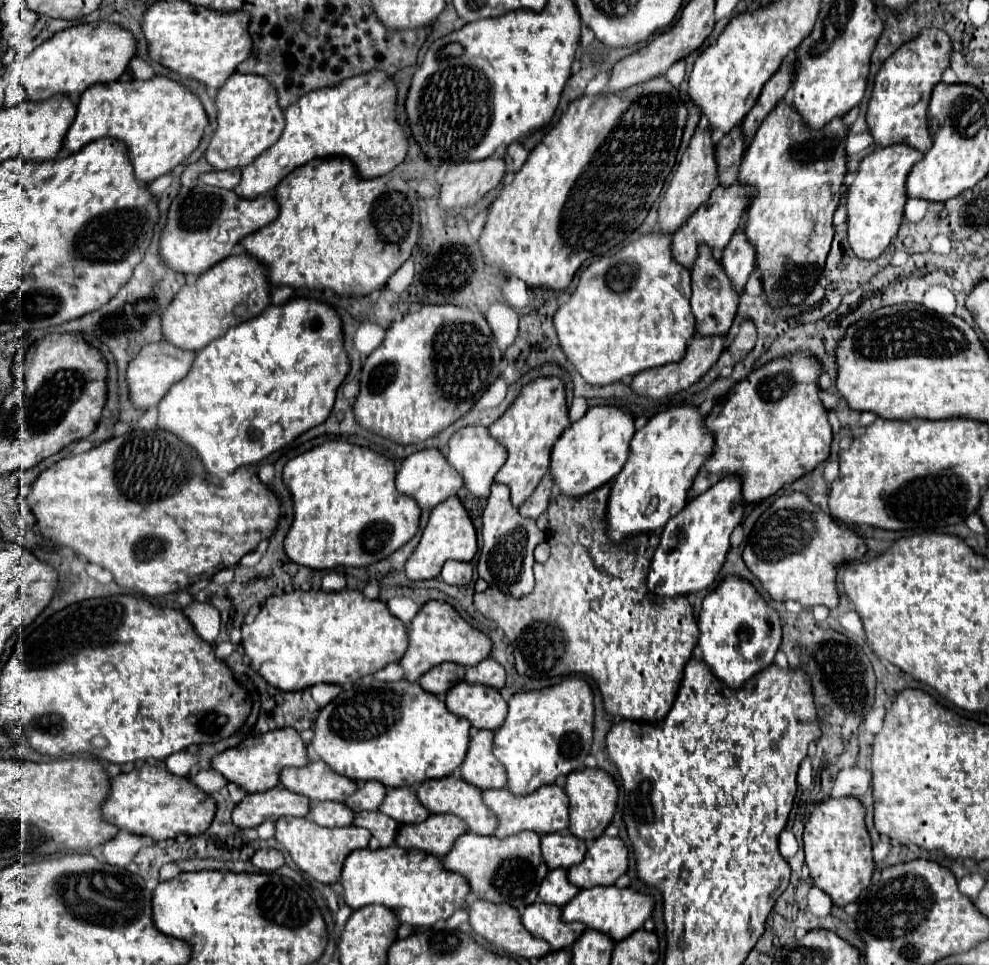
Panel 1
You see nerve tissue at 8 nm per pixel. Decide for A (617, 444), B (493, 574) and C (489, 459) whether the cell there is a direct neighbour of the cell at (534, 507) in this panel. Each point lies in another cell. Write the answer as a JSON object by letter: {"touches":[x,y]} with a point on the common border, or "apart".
{"A":{"touches":[551,478]},"B":{"touches":[524,516]},"C":"apart"}

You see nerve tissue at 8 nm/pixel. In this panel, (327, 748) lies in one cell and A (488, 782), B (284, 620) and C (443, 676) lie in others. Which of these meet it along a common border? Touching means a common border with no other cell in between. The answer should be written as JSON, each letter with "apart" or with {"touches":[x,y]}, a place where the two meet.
{"A":{"touches":[466,751]},"B":{"touches":[352,683]},"C":{"touches":[428,692]}}

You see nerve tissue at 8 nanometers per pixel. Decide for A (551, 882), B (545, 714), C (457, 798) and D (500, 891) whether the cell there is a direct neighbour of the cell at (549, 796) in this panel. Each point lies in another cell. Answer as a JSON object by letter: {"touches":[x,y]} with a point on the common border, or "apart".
{"A":"apart","B":{"touches":[527,794]},"C":{"touches":[491,811]},"D":{"touches":[516,832]}}

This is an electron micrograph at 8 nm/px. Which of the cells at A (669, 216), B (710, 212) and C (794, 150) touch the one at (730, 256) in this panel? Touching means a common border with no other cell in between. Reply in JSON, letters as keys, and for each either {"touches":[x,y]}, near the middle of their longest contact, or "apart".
{"A":"apart","B":{"touches":[729,243]},"C":{"touches":[749,245]}}

